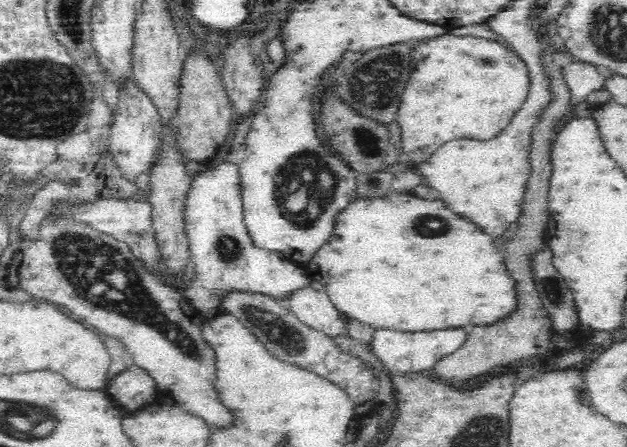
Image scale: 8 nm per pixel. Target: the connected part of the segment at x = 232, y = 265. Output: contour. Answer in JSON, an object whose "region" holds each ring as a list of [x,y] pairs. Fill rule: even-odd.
{"region":[[[224,162],[198,172],[191,181],[184,213],[194,275],[181,292],[203,320],[226,312],[223,303],[228,293],[258,293],[285,304],[292,293],[310,285],[304,265],[253,244],[243,216],[238,165]]]}

